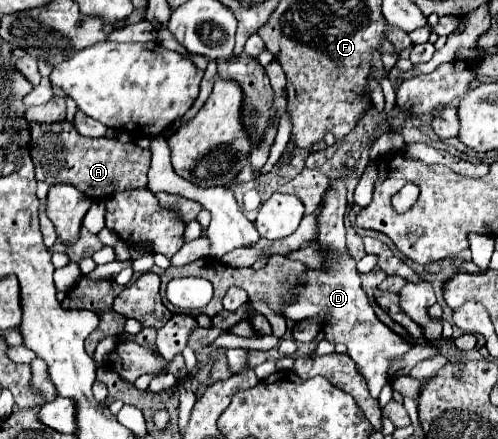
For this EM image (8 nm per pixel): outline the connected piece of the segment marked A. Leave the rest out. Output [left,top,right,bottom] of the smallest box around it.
[29,121,151,201]

